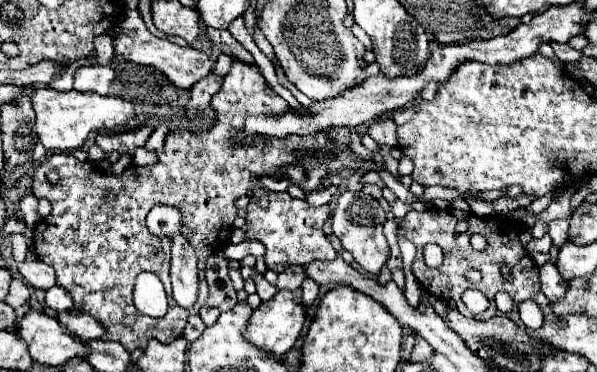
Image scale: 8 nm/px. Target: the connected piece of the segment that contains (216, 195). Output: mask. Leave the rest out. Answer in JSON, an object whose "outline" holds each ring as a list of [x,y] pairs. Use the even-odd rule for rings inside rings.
{"outline":[[[234,59],[234,65],[230,69],[230,73],[224,79],[222,89],[212,97],[210,107],[216,111],[216,121],[210,129],[206,131],[188,131],[188,129],[180,129],[176,133],[168,133],[164,147],[160,151],[156,151],[158,163],[154,167],[138,167],[138,165],[130,165],[128,169],[124,169],[120,175],[114,173],[106,173],[102,167],[98,167],[94,161],[78,161],[72,153],[54,153],[50,159],[46,159],[38,171],[34,173],[34,181],[32,181],[32,193],[36,197],[44,197],[50,201],[52,205],[52,213],[42,219],[36,227],[34,227],[34,251],[38,255],[40,261],[44,261],[46,265],[54,267],[56,277],[58,277],[58,285],[64,287],[72,299],[74,305],[78,309],[82,309],[84,313],[92,315],[94,319],[98,319],[100,323],[104,323],[106,327],[106,339],[110,341],[118,341],[124,347],[128,347],[128,351],[134,351],[136,347],[146,347],[150,339],[158,339],[160,343],[172,343],[174,339],[178,339],[182,335],[182,329],[186,325],[186,319],[190,315],[190,309],[180,307],[174,299],[172,299],[172,289],[170,289],[170,279],[168,279],[168,271],[170,271],[170,239],[162,237],[158,239],[156,235],[152,235],[146,227],[146,215],[154,205],[172,205],[178,207],[182,211],[184,219],[184,231],[186,237],[190,239],[192,247],[196,249],[196,257],[200,261],[200,303],[196,303],[192,307],[192,313],[198,313],[200,307],[204,305],[204,301],[208,299],[208,283],[204,277],[204,267],[206,267],[206,259],[212,253],[224,251],[226,241],[230,241],[230,233],[232,233],[232,225],[236,219],[236,201],[244,195],[248,195],[254,187],[254,181],[258,181],[260,177],[268,175],[268,177],[282,177],[286,173],[286,165],[288,163],[298,163],[300,161],[300,153],[302,151],[310,151],[310,155],[316,155],[320,149],[330,151],[334,147],[334,141],[328,139],[326,133],[316,133],[316,135],[288,135],[284,139],[276,139],[276,137],[262,137],[262,135],[254,135],[250,141],[246,137],[244,129],[244,121],[248,115],[266,115],[266,117],[280,117],[286,111],[292,111],[292,107],[274,91],[270,91],[266,87],[266,81],[262,77],[262,73],[242,61]],[[48,171],[56,171],[60,175],[60,179],[52,185],[46,179]],[[104,191],[112,191],[116,195],[114,203],[106,203],[102,201]],[[142,271],[152,271],[156,273],[162,283],[166,285],[166,293],[168,293],[168,313],[160,319],[148,317],[138,313],[138,309],[134,307],[132,301],[132,289],[134,289],[134,279],[138,277],[138,273]]]}

